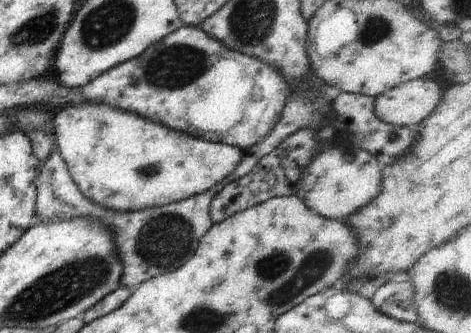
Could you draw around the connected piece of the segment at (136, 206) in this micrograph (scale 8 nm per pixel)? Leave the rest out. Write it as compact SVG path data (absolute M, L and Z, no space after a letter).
M82 102L58 111L52 127L56 151L64 158L72 181L84 197L103 208L124 213L167 206L206 193L230 176L244 157L239 147L192 137L138 114L96 102Z

